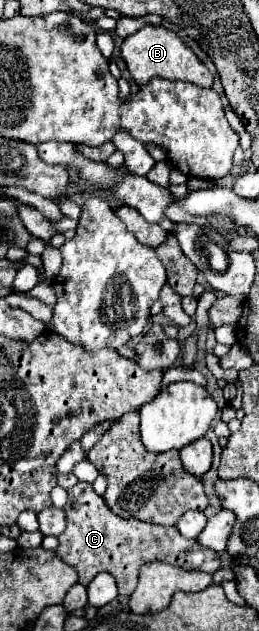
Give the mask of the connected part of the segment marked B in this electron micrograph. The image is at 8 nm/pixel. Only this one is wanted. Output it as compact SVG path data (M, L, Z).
M144 26L142 30L130 34L120 48L120 54L128 66L128 72L132 74L134 82L138 86L148 84L152 78L164 78L170 82L182 80L182 82L190 82L190 84L198 84L202 88L210 88L212 86L212 74L210 70L198 60L198 56L178 38L178 34L174 34L172 30L166 30L162 26Z

